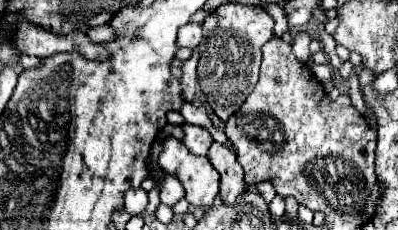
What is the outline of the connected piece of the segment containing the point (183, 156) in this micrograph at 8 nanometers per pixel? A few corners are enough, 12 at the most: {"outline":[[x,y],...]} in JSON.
{"outline":[[168,137],[160,167],[178,177],[186,199],[212,207],[218,171]]}

